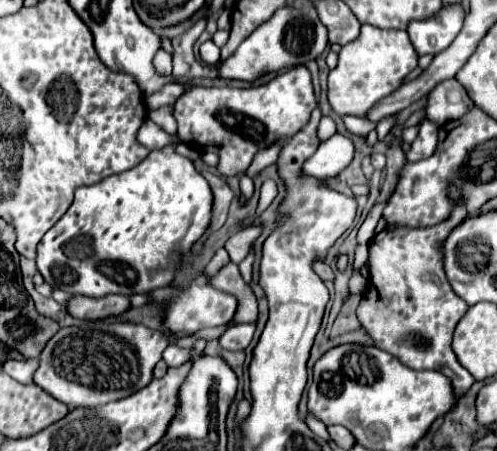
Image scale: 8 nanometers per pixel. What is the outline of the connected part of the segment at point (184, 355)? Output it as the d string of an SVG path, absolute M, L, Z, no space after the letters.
M168 345L166 351L164 351L164 361L168 363L168 367L176 367L176 365L182 365L184 361L188 361L188 353L190 349L180 349L178 345Z

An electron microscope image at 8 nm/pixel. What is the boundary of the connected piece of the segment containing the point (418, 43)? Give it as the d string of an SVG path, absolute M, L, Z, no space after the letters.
M460 5L440 9L438 15L426 21L412 21L408 27L410 41L418 55L438 55L444 51L462 29L464 9Z

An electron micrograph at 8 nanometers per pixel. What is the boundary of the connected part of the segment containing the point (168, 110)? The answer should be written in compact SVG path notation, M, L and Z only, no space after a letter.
M166 105L166 107L160 107L160 109L152 111L150 119L152 119L156 125L160 125L166 133L176 135L176 119L174 119L174 115L172 115L172 107Z

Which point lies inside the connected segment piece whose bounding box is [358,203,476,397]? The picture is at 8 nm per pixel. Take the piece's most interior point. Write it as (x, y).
(410, 310)

